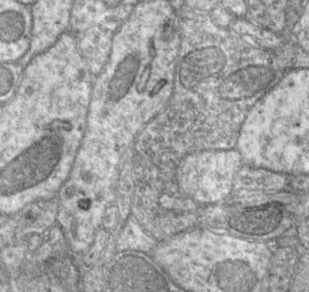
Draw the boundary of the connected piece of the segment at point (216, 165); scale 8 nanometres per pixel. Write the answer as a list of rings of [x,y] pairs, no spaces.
[[[203,150],[186,155],[178,165],[176,181],[182,193],[200,206],[223,202],[232,195],[233,179],[243,165],[239,151]]]

